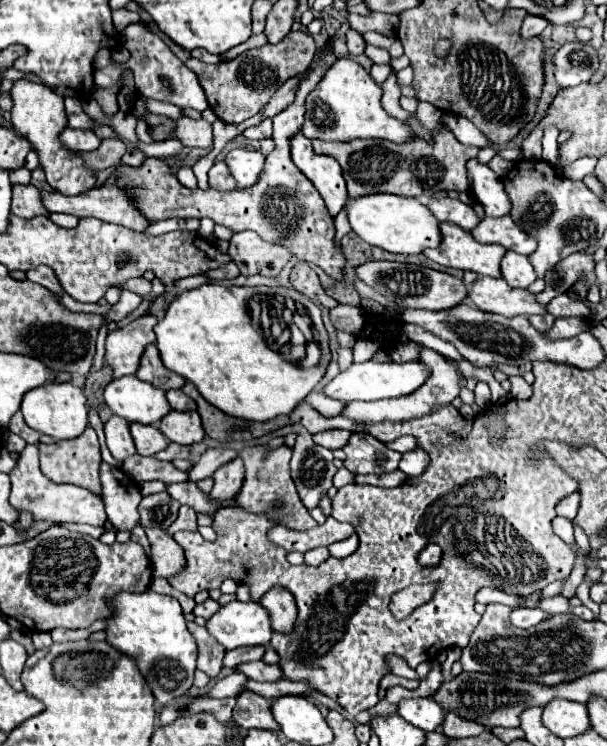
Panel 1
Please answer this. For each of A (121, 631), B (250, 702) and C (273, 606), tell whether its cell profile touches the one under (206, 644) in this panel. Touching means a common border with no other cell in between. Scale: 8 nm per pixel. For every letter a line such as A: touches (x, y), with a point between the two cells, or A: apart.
A: touches (194, 642)
B: apart
C: apart

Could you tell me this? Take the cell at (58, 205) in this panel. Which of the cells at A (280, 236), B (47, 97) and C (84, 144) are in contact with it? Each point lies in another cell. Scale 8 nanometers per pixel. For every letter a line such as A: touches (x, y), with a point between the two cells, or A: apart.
A: touches (129, 199)
B: touches (76, 193)
C: apart

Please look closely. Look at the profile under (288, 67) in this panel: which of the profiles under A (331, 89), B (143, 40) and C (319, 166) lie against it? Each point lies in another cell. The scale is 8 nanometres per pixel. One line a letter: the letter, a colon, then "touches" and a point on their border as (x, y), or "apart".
A: apart
B: touches (199, 83)
C: apart

